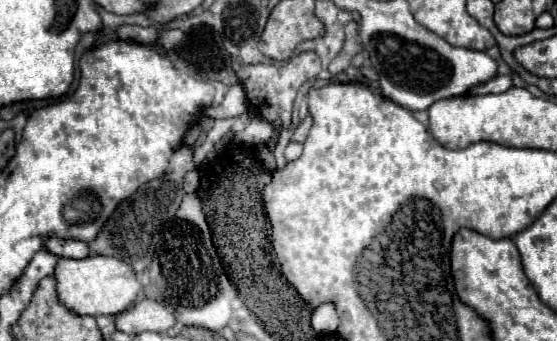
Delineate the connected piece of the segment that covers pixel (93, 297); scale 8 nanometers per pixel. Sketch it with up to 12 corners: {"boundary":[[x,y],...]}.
{"boundary":[[109,256],[59,258],[57,298],[79,316],[119,314],[141,290]]}

